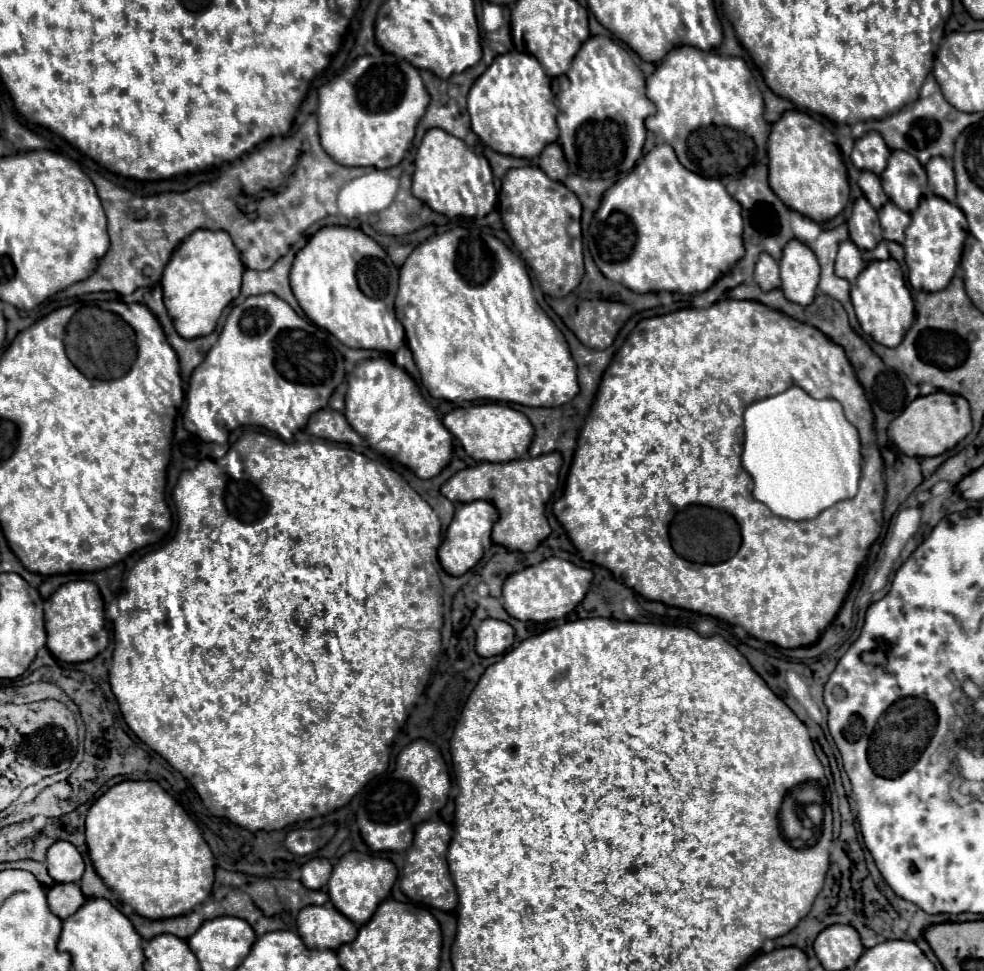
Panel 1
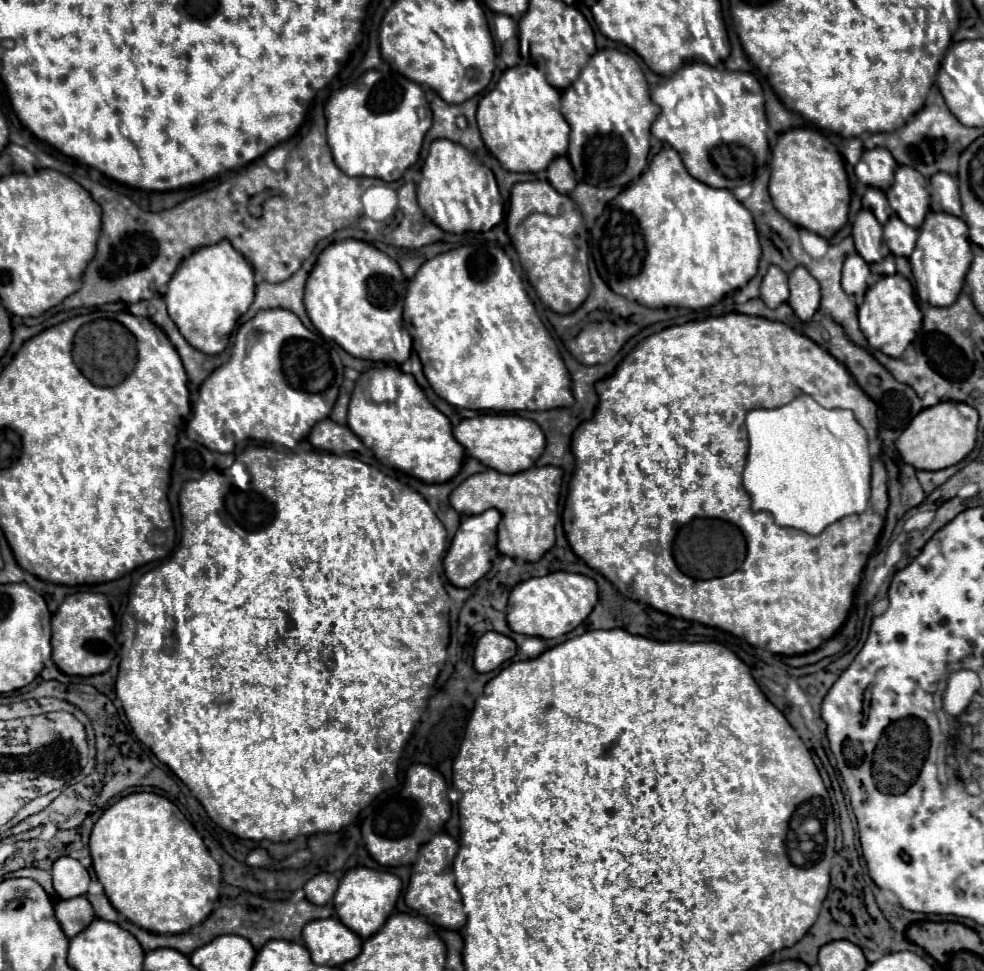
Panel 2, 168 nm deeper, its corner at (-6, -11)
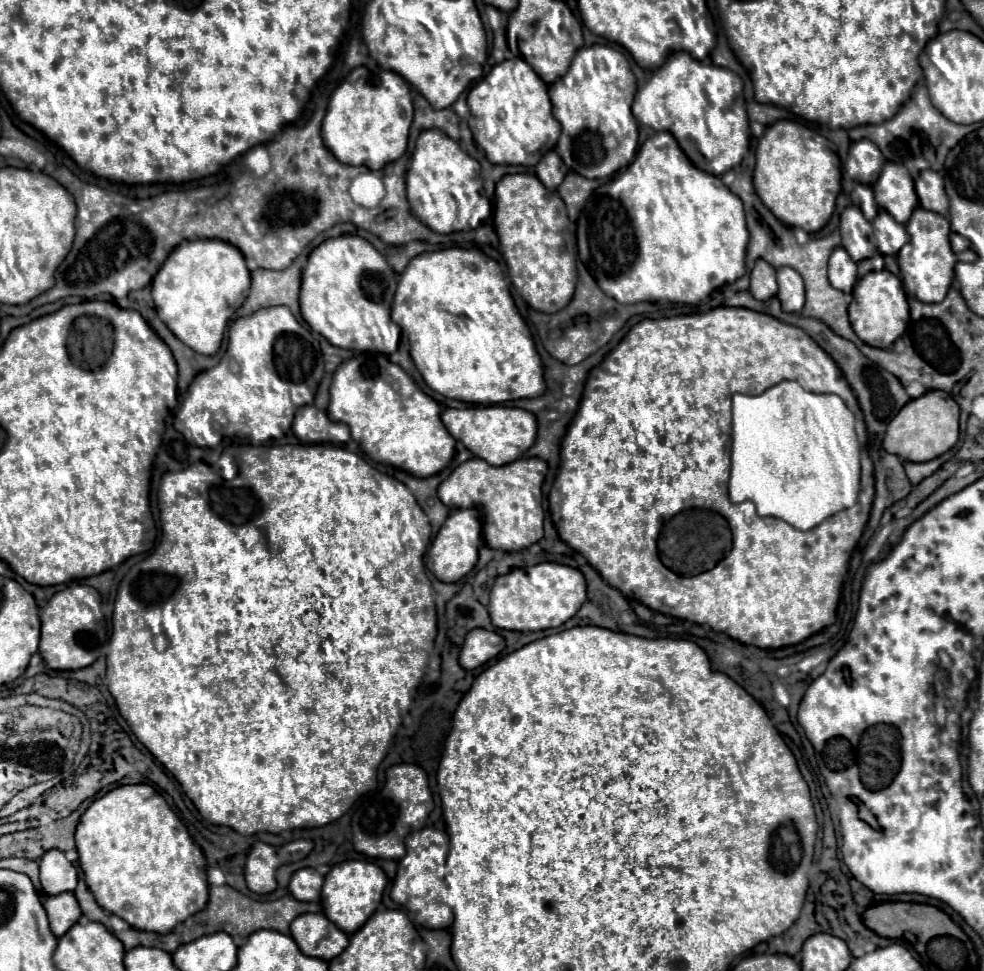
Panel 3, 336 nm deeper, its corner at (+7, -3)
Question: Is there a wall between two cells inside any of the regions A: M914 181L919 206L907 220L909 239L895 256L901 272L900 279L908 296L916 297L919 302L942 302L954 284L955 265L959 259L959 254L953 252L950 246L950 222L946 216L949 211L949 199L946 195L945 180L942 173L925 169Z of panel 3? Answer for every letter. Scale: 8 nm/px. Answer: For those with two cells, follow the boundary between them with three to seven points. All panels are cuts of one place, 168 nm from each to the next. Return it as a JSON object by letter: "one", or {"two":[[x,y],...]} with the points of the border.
{"A":{"two":[[919,205],[925,209],[945,215]]}}

